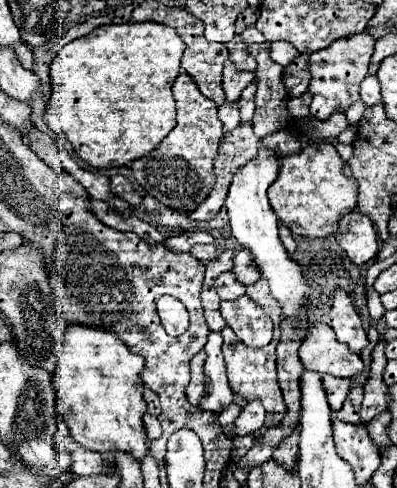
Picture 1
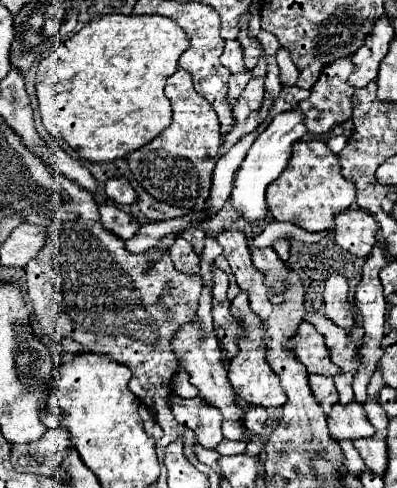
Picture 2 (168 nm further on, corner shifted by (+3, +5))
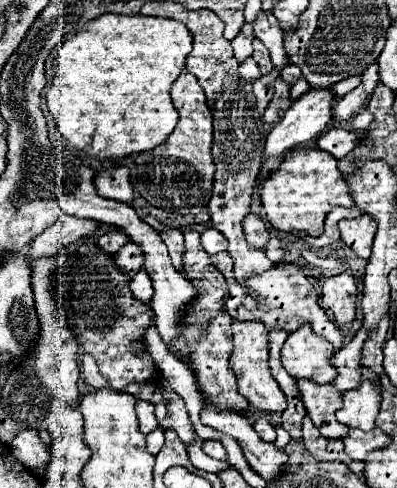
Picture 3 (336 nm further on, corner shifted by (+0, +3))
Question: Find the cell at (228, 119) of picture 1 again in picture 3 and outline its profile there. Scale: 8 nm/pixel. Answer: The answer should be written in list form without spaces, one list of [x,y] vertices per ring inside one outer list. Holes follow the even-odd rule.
[[[248,57],[246,61],[240,63],[238,73],[240,73],[240,77],[242,77],[244,81],[254,81],[254,79],[260,77],[260,69],[258,69],[258,65],[256,65],[256,61],[254,61],[252,57]]]

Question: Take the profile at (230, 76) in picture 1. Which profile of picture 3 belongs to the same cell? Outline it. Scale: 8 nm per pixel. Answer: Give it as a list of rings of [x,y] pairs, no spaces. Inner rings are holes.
[[[244,23],[242,31],[238,37],[234,37],[232,41],[232,47],[234,47],[234,57],[238,61],[244,61],[252,55],[252,41],[254,41],[254,31],[252,31],[252,25],[250,23]]]

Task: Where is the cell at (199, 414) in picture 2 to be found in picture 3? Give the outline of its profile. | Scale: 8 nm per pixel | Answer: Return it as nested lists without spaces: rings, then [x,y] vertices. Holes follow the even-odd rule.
[[[204,441],[204,453],[210,455],[212,459],[226,461],[226,451],[224,451],[224,447],[222,447],[220,441]]]

